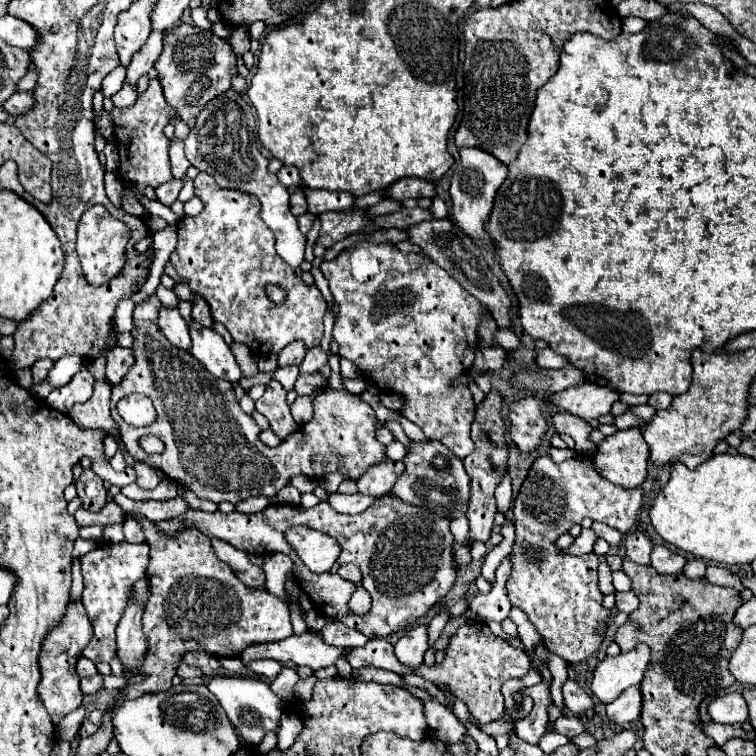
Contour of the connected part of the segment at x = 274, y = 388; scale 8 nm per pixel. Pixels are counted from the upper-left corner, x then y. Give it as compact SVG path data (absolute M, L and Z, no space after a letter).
M272 381L264 395L256 401L256 411L262 413L270 421L270 429L284 441L288 435L296 431L296 421L290 413L290 407L286 403L286 389L278 383Z

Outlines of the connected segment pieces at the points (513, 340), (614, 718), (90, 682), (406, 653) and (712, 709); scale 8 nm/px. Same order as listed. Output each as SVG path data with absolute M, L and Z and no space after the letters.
M500 329L498 333L496 333L496 341L498 341L498 345L502 347L502 349L520 349L522 347L522 341L520 341L520 337L516 335L516 333L512 333L512 331L506 331L506 329Z
M632 685L628 691L624 691L616 701L606 705L608 719L616 725L624 725L640 717L640 685Z
M94 675L94 677L84 677L80 679L80 689L84 695L94 695L102 689L102 675Z
M418 625L408 629L394 647L396 647L394 651L396 657L404 665L418 667L424 659L424 653L428 651L428 625Z
M728 693L728 695L716 697L714 701L710 701L708 713L712 721L740 725L742 721L748 719L748 705L740 693Z

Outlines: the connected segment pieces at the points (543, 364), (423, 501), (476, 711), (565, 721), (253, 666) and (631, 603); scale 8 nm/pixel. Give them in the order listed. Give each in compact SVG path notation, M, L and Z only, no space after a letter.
M550 347L536 349L534 361L536 361L536 365L540 365L540 369L560 369L560 367L568 365L566 357L560 357L560 355L554 353Z
M438 441L428 443L412 443L408 455L404 457L406 471L396 481L392 493L398 495L402 501L430 509L444 517L460 517L466 513L468 499L470 499L470 477L464 471L462 459L456 457L450 449L446 449Z
M478 621L472 625L462 625L456 631L442 663L434 663L430 667L422 663L420 669L416 669L416 675L434 685L446 685L458 699L466 703L468 711L480 723L492 723L498 719L498 709L504 707L504 697L500 693L502 683L508 679L520 679L528 671L530 659L526 653L512 647L506 639L494 635L484 621Z
M558 717L554 723L554 731L566 735L568 739L574 739L582 731L586 731L586 727L578 717Z
M258 659L258 661L252 661L248 663L248 669L260 677L264 677L266 681L274 679L278 673L280 673L280 663L274 661L274 659Z
M632 591L616 593L616 609L624 613L632 613L634 609L638 609L638 597Z

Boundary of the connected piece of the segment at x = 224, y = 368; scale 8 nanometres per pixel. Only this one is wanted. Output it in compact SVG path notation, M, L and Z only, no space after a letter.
M192 321L190 323L190 337L192 337L190 353L214 377L226 379L230 383L236 383L242 379L242 371L240 371L230 347L212 327L202 327L200 323Z

